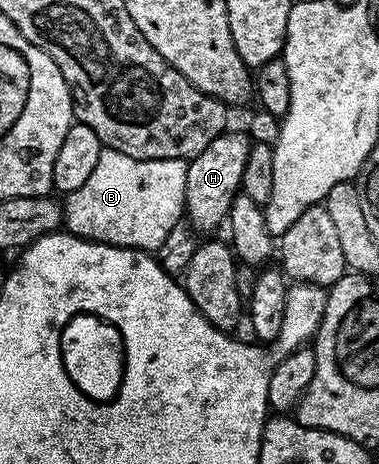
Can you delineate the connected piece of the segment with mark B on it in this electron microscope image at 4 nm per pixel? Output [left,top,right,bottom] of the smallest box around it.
[65,149,187,252]

